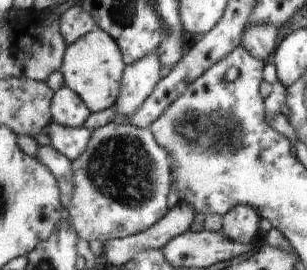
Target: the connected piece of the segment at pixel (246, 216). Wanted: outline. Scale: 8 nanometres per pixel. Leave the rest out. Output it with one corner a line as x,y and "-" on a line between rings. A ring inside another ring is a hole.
236,205
222,217
222,233
236,242
250,242
259,231
259,212
250,205

